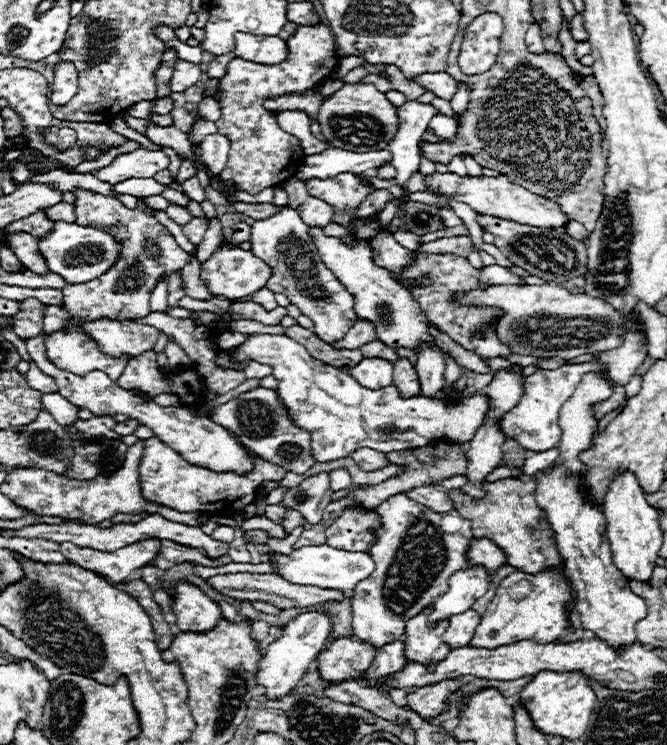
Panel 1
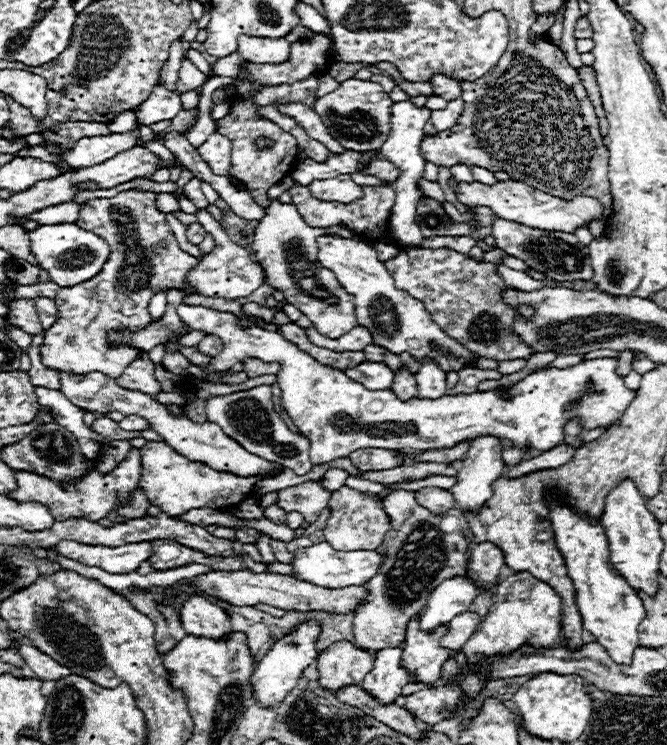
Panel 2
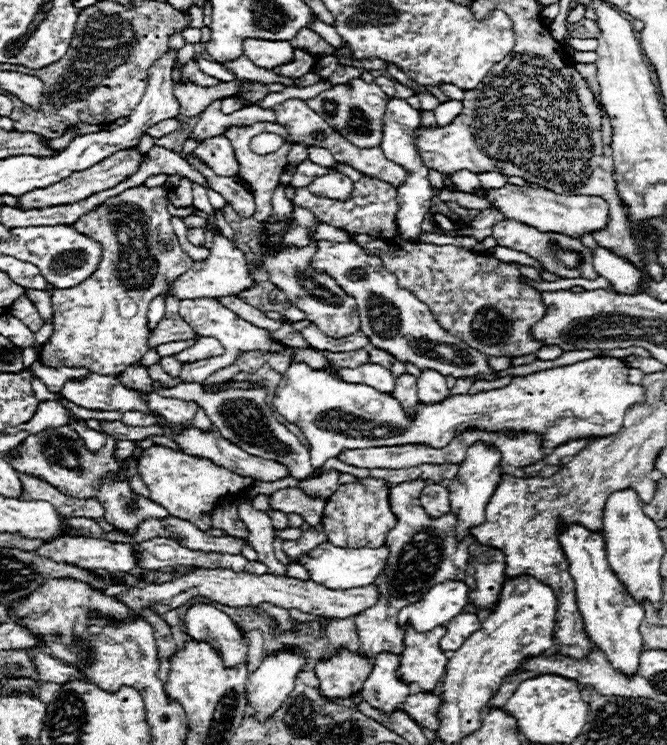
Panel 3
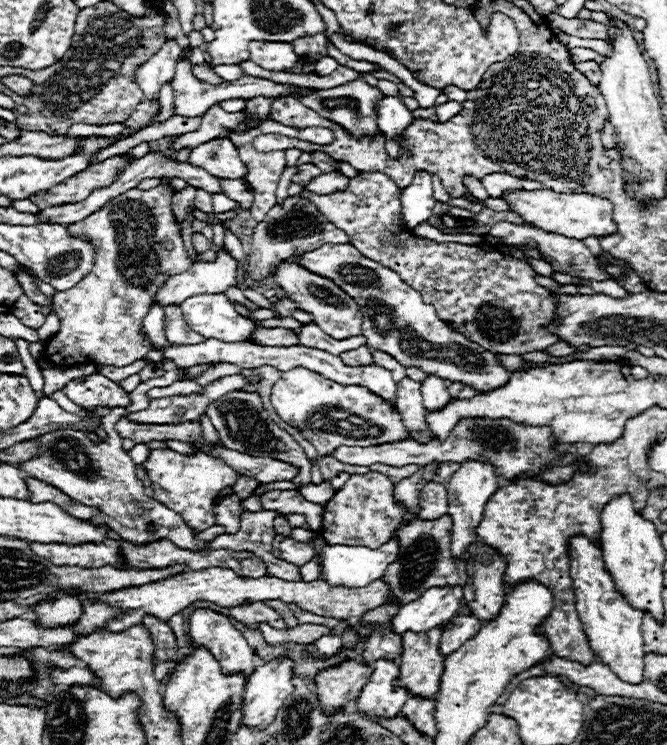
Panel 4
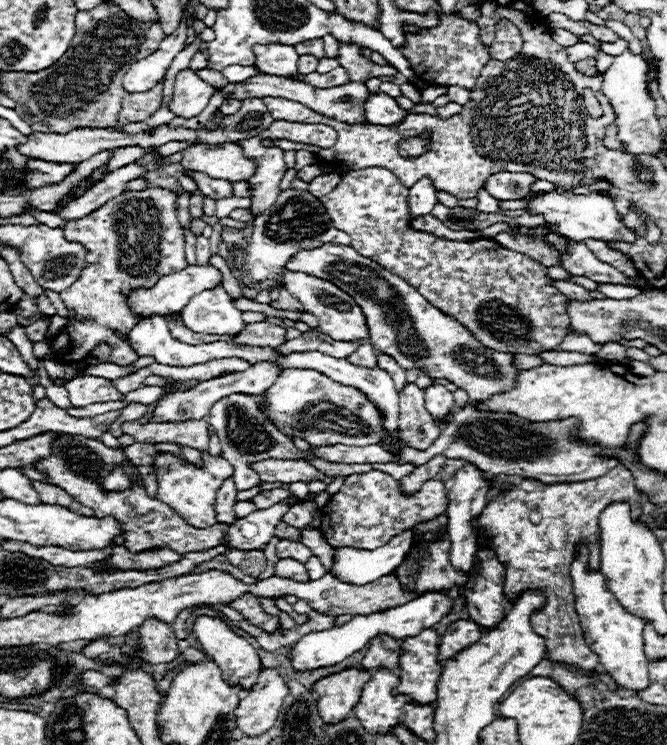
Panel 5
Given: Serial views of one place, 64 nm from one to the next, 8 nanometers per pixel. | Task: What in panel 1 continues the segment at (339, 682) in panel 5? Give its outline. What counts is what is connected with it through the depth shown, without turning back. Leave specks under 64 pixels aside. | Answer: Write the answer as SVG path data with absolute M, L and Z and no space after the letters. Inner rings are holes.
M338 638L328 648L318 654L318 670L324 682L338 684L344 680L356 680L364 674L376 656L376 648L356 640L356 638Z

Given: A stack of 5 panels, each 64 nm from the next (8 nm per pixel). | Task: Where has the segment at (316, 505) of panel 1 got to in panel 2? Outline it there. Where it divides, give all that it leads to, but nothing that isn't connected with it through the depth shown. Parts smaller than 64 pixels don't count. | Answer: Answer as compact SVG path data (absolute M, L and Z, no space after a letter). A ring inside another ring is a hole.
M316 480L286 488L278 492L276 504L286 512L300 512L308 524L314 524L320 512L328 506L330 492L326 492Z

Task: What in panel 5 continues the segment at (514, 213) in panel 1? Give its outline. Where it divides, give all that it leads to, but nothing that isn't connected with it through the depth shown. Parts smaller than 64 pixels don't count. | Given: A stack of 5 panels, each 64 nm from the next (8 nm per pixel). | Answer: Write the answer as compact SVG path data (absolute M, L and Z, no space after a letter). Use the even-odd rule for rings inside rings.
M548 192L544 196L536 196L530 204L534 212L542 212L546 216L546 222L554 222L556 230L576 242L584 240L602 240L602 242L636 242L636 232L626 228L624 222L618 218L618 210L614 206L614 200L608 196L602 196L598 192L592 194L556 194Z

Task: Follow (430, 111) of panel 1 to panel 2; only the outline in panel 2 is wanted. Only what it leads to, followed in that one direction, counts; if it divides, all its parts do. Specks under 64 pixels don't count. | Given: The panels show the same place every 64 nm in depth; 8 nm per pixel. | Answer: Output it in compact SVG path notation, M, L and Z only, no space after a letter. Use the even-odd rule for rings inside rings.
M410 100L406 102L394 102L392 104L392 118L390 118L390 134L386 138L386 142L382 144L380 152L390 160L394 162L398 168L400 168L400 178L398 182L392 182L390 186L394 186L394 192L396 192L396 204L392 208L392 218L390 218L390 234L394 236L394 240L402 246L420 246L422 242L422 232L420 228L416 226L416 210L418 210L418 204L426 198L426 194L422 192L420 188L420 180L422 180L422 174L424 174L424 158L420 154L420 140L424 136L422 128L426 124L426 120L430 118L430 110L428 108L416 108Z

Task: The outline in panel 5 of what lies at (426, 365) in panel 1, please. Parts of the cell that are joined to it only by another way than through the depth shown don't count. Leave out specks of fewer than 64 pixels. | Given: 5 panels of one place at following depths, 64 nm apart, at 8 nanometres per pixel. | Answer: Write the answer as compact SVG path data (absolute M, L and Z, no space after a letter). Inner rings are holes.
M430 386L426 392L426 410L436 422L446 422L454 410L454 398L452 392L448 392L444 386Z

